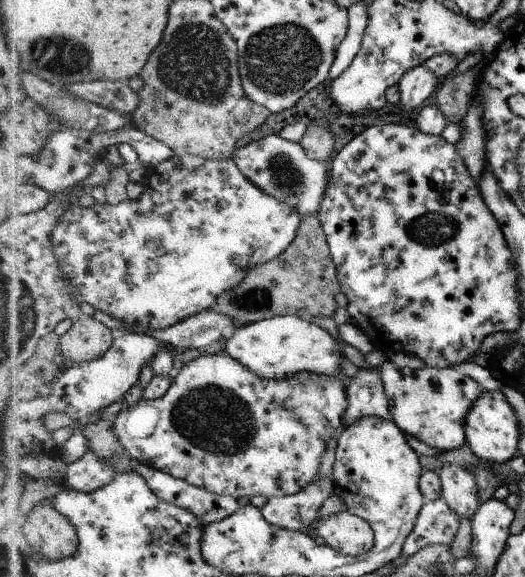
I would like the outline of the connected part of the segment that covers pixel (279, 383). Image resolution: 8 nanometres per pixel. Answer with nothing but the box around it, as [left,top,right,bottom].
[115,353,348,499]

